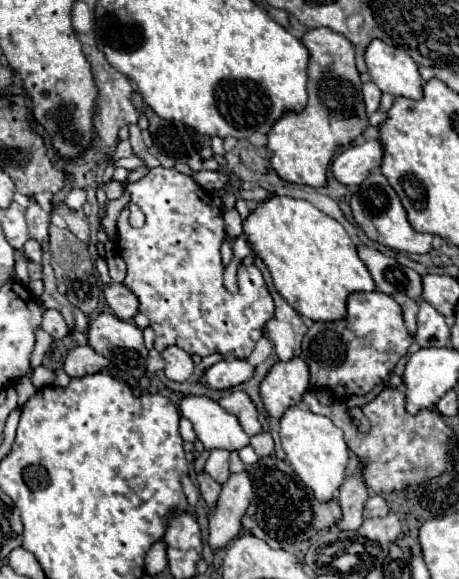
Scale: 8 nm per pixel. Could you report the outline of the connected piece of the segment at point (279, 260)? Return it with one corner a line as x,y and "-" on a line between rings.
272,194
248,214
244,234
252,252
260,256
270,270
278,294
298,314
314,322
342,318
350,292
372,292
376,288
346,228
308,200

